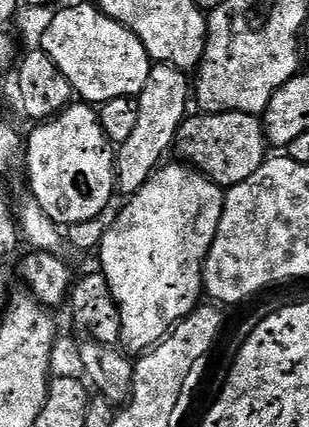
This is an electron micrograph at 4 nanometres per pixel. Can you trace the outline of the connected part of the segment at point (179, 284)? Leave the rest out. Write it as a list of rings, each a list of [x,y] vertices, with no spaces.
[[[186,164],[167,165],[160,165],[151,179],[136,194],[126,199],[127,207],[115,219],[110,219],[97,251],[98,269],[106,276],[121,312],[119,342],[122,349],[131,356],[142,356],[159,345],[180,320],[200,305],[204,293],[203,265],[223,211],[224,187],[218,186]]]

